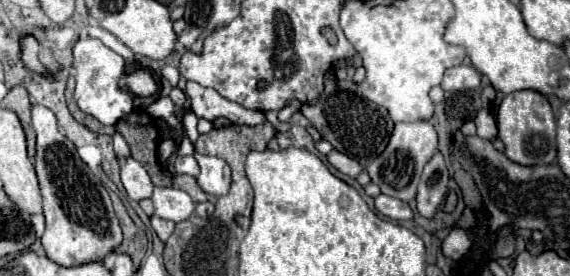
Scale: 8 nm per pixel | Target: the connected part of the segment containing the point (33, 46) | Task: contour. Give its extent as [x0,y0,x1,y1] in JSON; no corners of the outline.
[21,36,45,74]

